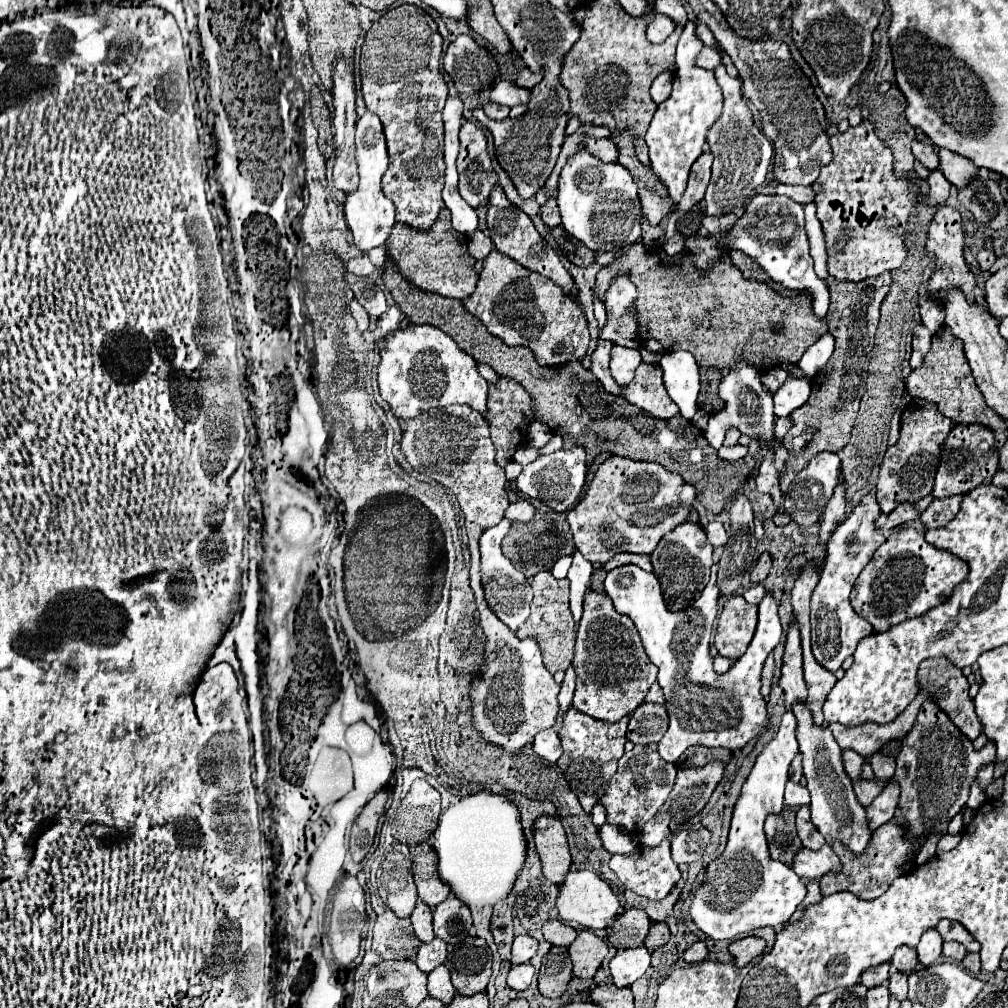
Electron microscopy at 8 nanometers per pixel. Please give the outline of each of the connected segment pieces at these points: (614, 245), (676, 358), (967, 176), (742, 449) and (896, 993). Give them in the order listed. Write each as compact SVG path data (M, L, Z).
M584 150L576 152L562 168L556 200L566 232L584 242L594 252L612 252L620 246L634 244L640 238L642 210L638 204L636 184L630 172L626 172L626 168L616 162L604 164Z
M688 351L666 352L658 364L664 372L668 396L678 404L680 414L690 420L696 414L696 398L700 392L699 366L695 358Z
M940 148L938 154L940 154L940 168L944 168L944 176L956 188L966 186L978 174L978 168L972 162L968 162L968 158L954 154L952 150L946 148Z
M736 444L736 446L722 446L720 450L718 450L718 454L720 454L720 458L726 458L726 460L740 460L742 456L746 456L748 454L748 448L746 446L740 446L740 444Z
M892 972L890 980L888 980L888 988L890 988L890 994L894 998L898 998L900 1002L906 1000L906 996L908 996L908 974Z

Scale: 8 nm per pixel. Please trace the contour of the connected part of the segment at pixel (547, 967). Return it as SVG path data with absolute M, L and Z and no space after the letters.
M552 946L550 952L542 958L540 968L540 992L546 998L560 998L572 980L572 960L568 948Z

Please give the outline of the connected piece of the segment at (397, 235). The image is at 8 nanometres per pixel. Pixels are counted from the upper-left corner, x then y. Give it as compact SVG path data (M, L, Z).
M448 208L440 210L440 216L430 230L418 230L408 224L396 224L390 238L386 240L388 256L396 260L398 268L408 280L412 280L422 290L436 292L448 298L458 298L458 300L468 298L474 292L478 280L478 274L474 272L476 260L470 258L466 244L468 238L452 230Z

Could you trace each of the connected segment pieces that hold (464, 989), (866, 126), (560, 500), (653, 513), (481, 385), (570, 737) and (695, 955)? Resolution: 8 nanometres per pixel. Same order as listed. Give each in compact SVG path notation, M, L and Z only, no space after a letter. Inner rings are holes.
M468 936L456 946L448 946L446 966L452 972L452 984L462 996L484 992L492 976L492 952L482 938Z
M862 120L856 128L848 128L842 134L830 136L830 144L834 150L832 164L824 166L812 190L816 194L818 220L822 222L822 230L826 236L826 252L828 252L828 272L836 280L864 280L870 276L880 276L888 270L900 268L908 258L906 248L906 226L912 210L918 204L918 180L896 176L894 174L894 156L892 150L880 140L868 120Z
M582 446L560 448L552 454L540 454L534 462L526 464L520 476L516 478L516 486L520 492L548 504L554 512L570 510L578 502L584 482L586 482L586 450Z
M610 456L598 466L596 476L586 490L586 496L580 500L576 508L572 508L566 514L566 520L570 524L574 544L584 554L584 558L588 558L592 564L604 564L616 552L650 554L658 546L664 534L668 534L678 524L684 524L694 502L696 502L696 488L684 482L680 474L666 470L658 462L636 462L622 456Z
M410 324L404 330L396 330L384 340L380 354L378 388L396 418L410 420L424 410L450 404L466 404L482 416L488 414L488 382L480 376L478 362L436 326Z
M568 708L568 712L564 712L562 716L562 726L558 730L558 736L562 740L564 752L558 760L558 766L564 772L570 788L578 794L578 800L584 812L590 812L600 802L600 798L604 796L608 778L616 772L616 762L624 754L626 726L628 726L628 718L622 718L616 724L608 724L608 722L590 718L588 714L582 714L576 708Z
M696 942L696 944L692 944L692 946L684 952L684 960L686 960L688 964L702 962L702 960L706 960L706 956L708 956L708 948L706 948L704 942Z

